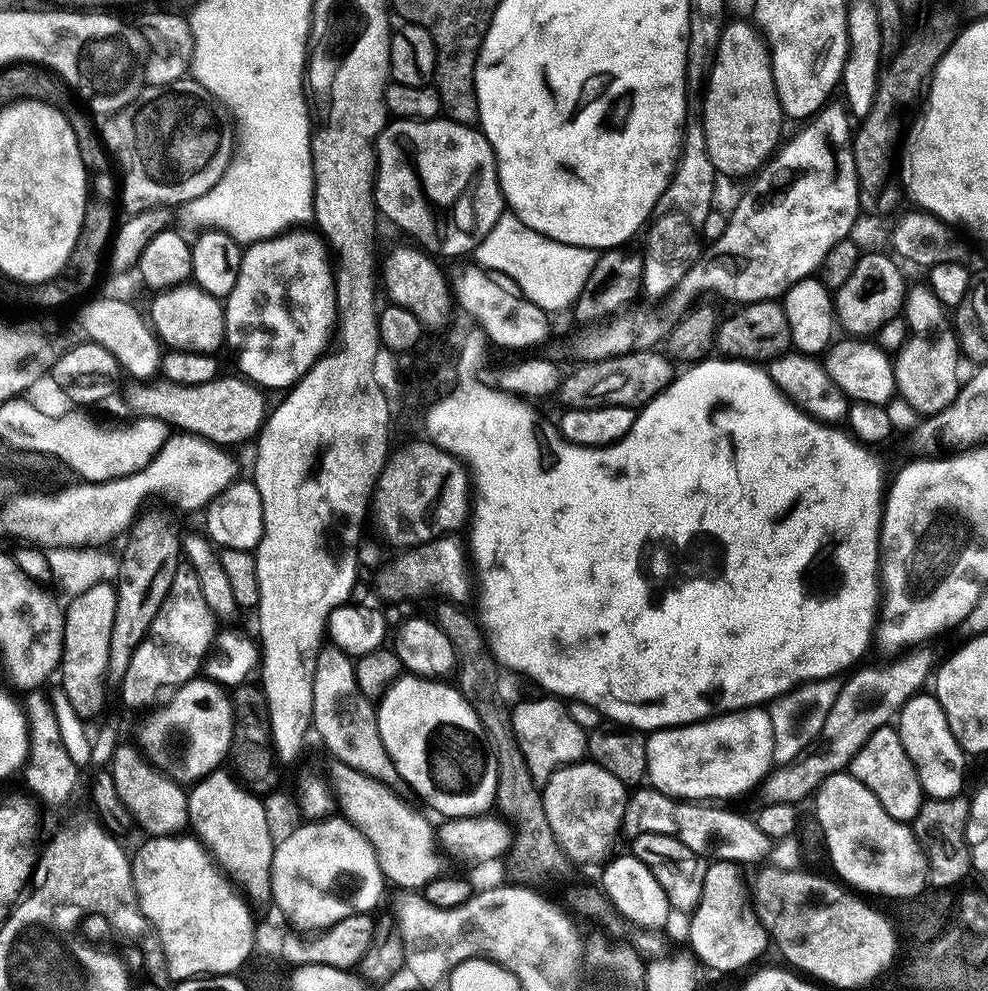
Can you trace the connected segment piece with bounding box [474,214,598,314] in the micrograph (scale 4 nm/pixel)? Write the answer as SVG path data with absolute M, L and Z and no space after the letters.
M511 214L500 216L490 234L483 236L474 249L475 263L479 267L487 268L511 282L521 296L549 314L560 312L563 308L571 309L575 305L594 270L597 255L595 248L551 240Z

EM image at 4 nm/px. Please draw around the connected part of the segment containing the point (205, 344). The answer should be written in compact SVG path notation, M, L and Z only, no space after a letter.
M192 282L180 283L175 286L157 291L152 300L152 316L150 314L150 324L154 329L156 336L169 349L182 352L207 352L215 353L219 344L225 343L224 334L224 304L217 297L204 292L199 286Z

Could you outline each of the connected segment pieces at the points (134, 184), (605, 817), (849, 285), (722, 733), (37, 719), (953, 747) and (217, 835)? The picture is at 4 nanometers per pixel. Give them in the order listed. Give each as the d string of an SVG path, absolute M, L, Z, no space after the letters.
M176 86L152 88L141 94L133 104L112 113L103 121L102 141L115 167L120 167L118 176L122 181L122 208L123 211L125 208L125 213L142 212L148 207L160 205L187 205L189 200L206 194L206 190L214 187L232 164L232 150L235 146L237 149L238 132L231 111L205 88L197 87L196 92L180 90Z
M585 758L574 764L563 764L542 785L542 795L547 821L563 855L580 864L603 861L612 838L620 832L620 822L630 795L626 785L618 782L610 770L602 770L602 766Z
M880 250L865 251L850 278L840 288L835 289L834 303L839 325L850 331L847 333L853 337L871 337L871 332L872 335L879 333L883 324L901 315L906 283L904 284L904 276L900 273L900 264L891 255L888 257L883 256L884 254Z
M763 707L743 708L741 712L726 712L699 724L682 724L679 728L657 728L647 737L647 783L662 794L678 800L693 802L732 802L735 796L744 796L759 785L773 771L774 726L770 714Z
M31 689L24 698L25 716L28 717L29 728L29 758L26 762L26 767L23 769L22 777L24 776L27 786L31 792L36 794L39 800L48 808L62 808L70 800L78 782L78 774L80 768L74 764L70 755L64 747L58 721L53 710L53 701L44 693L43 689Z
M924 695L912 696L902 705L898 713L898 731L902 738L902 746L906 746L906 754L910 754L910 762L914 762L925 797L945 800L951 796L959 796L965 791L963 788L966 753L954 738L950 722L946 722L946 714L935 695Z
M224 771L212 772L191 785L188 792L188 823L196 839L215 854L217 865L242 889L249 901L271 901L272 853L268 850L252 852L259 840L273 839L274 836L268 825L265 801L260 801L255 791L242 786L231 771Z

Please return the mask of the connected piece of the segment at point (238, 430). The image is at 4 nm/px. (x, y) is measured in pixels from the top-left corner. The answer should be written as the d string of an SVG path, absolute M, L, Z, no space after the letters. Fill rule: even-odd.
M221 374L210 382L202 382L198 386L185 384L170 384L167 382L132 382L128 388L128 404L133 408L137 417L149 416L158 418L163 424L171 426L180 432L191 432L193 436L200 436L203 440L210 440L213 444L233 446L243 440L250 441L260 432L264 425L266 414L246 412L242 408L266 408L266 396L257 385L239 375L227 376ZM226 392L242 394L252 392L252 400L226 400Z

